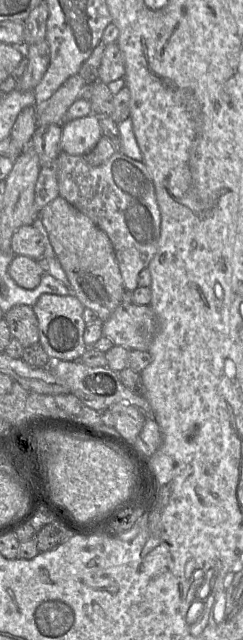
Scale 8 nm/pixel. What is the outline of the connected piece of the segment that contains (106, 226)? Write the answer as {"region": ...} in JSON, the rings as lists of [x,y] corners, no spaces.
{"region":[[[61,152],[57,159],[59,196],[87,215],[110,238],[125,289],[134,291],[139,287],[139,274],[149,266],[158,249],[161,234],[161,212],[156,198],[155,186],[143,161],[136,161],[121,152],[99,166],[90,165],[83,156]]]}

